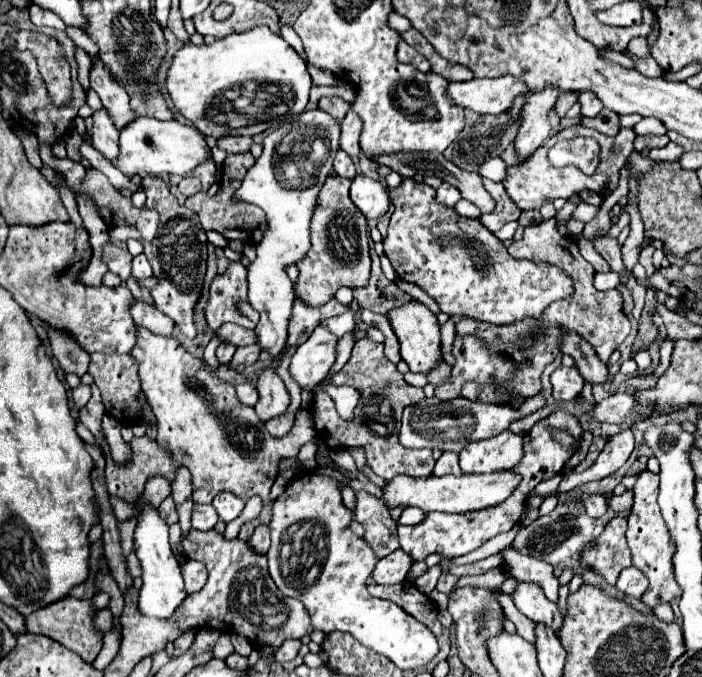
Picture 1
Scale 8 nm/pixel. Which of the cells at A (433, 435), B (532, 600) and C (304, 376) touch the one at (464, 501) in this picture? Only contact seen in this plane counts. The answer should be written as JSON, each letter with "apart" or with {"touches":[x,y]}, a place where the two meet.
{"A":"apart","B":"apart","C":"apart"}

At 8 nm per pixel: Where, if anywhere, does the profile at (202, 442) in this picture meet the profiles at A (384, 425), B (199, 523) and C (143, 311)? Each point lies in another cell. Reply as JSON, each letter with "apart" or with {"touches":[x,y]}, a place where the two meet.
{"A":{"touches":[314,425]},"B":{"touches":[202,503]},"C":{"touches":[153,332]}}

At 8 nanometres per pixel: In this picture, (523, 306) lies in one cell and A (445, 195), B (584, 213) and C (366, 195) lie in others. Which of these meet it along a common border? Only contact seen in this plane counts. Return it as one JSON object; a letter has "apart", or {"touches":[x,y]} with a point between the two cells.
{"A":{"touches":[441,202]},"B":"apart","C":{"touches":[390,197]}}

